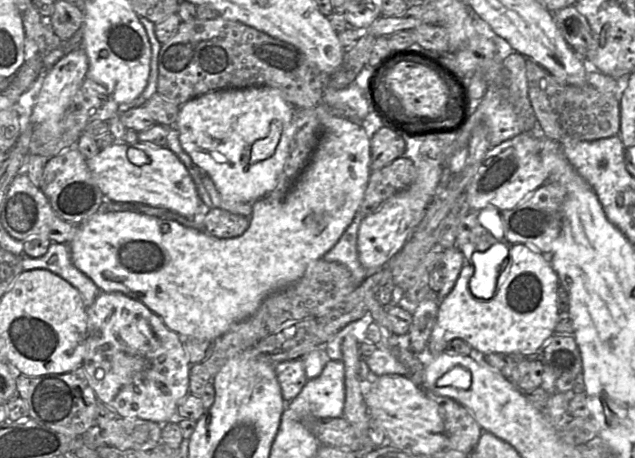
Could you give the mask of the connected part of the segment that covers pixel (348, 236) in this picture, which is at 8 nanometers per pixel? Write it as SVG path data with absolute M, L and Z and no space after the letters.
M358 210L338 242L323 256L326 261L339 262L347 267L357 283L362 283L367 277L367 271L359 261L357 249L358 230L363 219L364 216Z

